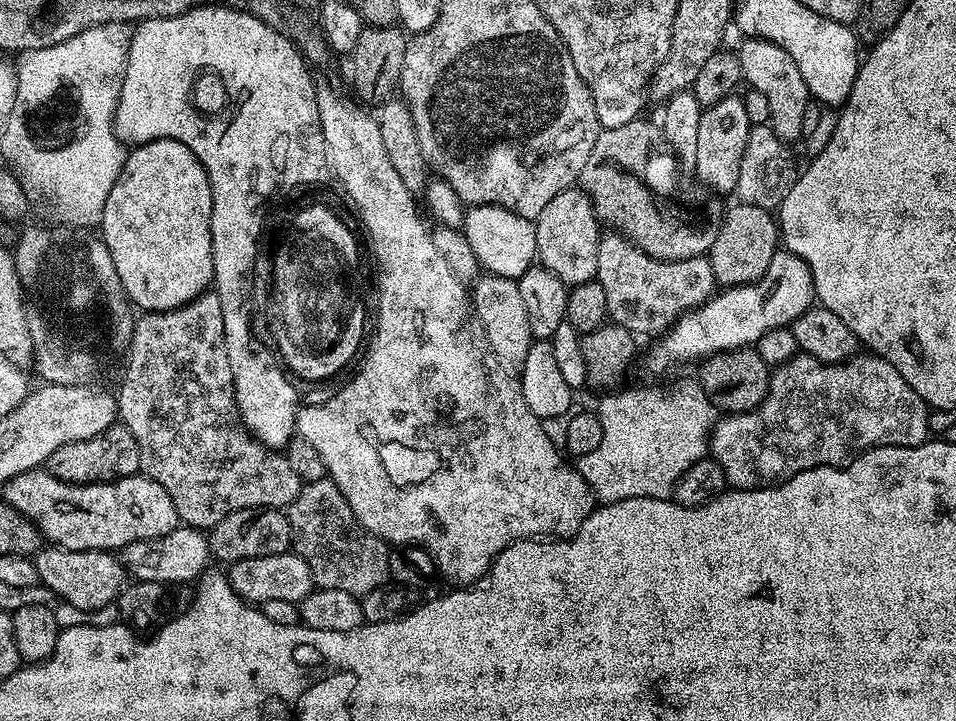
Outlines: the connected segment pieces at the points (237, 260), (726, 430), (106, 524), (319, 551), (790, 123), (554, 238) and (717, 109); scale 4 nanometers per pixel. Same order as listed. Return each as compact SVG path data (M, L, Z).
M201 3L199 8L192 8L185 16L168 16L165 20L142 20L135 25L132 41L128 47L128 61L124 67L124 78L120 81L120 99L116 101L116 117L112 123L116 128L116 136L125 145L139 146L149 144L155 140L173 140L182 142L198 158L198 162L206 170L210 182L210 194L212 195L212 217L210 218L210 234L212 235L212 284L218 294L218 302L222 302L222 326L226 334L226 358L230 358L230 374L234 378L234 390L236 391L236 405L240 407L240 416L244 420L249 432L256 439L261 440L267 448L283 449L296 431L296 413L298 411L298 393L296 387L287 380L278 366L274 366L274 360L270 354L266 354L263 348L244 348L244 323L246 323L246 293L244 293L244 280L248 280L248 268L251 265L251 255L256 252L256 219L258 213L252 208L252 200L257 200L254 192L265 192L268 196L268 184L276 184L281 190L296 188L299 184L320 184L324 179L329 179L328 151L322 134L322 122L318 118L318 102L316 101L317 85L312 84L312 76L308 73L309 65L300 64L302 52L291 39L283 35L281 29L272 28L266 22L262 22L257 16L247 12L241 12L239 8L230 8L223 3Z
M798 354L793 360L787 360L786 363L779 365L769 375L768 393L766 394L766 398L760 401L758 407L749 412L737 412L717 419L710 437L710 456L711 459L718 462L718 466L722 466L729 485L733 489L770 488L774 484L780 484L784 480L790 479L791 476L798 474L802 470L810 470L811 468L839 468L845 464L849 464L857 456L861 456L863 452L869 452L872 448L881 448L882 446L906 446L907 448L913 448L914 446L923 444L930 436L928 430L929 411L928 405L909 386L906 378L902 378L902 374L898 374L898 370L894 370L894 366L890 366L890 362L886 362L881 356L875 354L857 354L851 360L845 360L842 364L823 364L822 362L818 362L818 358Z
M43 467L31 468L28 472L10 478L3 485L2 498L14 506L14 510L30 518L49 545L75 552L115 553L130 546L130 542L142 542L170 534L180 524L180 516L174 510L174 502L170 502L170 494L166 494L158 482L143 474L113 480L110 484L71 484L54 478L54 474Z
M330 478L304 484L298 498L294 498L286 511L292 531L292 548L304 559L306 566L310 566L316 588L346 590L346 594L359 598L389 583L389 545L356 521L342 490L338 490Z
M745 39L745 43L738 48L740 57L740 75L743 83L748 88L760 91L764 97L770 98L770 118L768 124L774 130L774 134L778 134L778 138L785 142L799 141L801 139L800 131L802 130L802 114L805 113L806 106L810 103L810 95L807 90L806 82L802 80L801 71L794 64L794 59L790 58L790 54L772 41L763 39Z
M573 186L554 194L534 223L539 267L550 270L550 274L557 276L565 286L596 279L602 224L591 196L583 188Z
M739 95L722 98L716 104L707 105L701 111L698 122L698 162L695 175L700 176L699 183L717 194L735 193L738 186L738 174L742 170L742 154L746 154L746 138L752 129L752 123L746 118L746 106Z

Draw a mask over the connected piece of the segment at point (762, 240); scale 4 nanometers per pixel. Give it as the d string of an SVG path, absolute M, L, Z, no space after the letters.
M733 203L724 213L724 221L718 230L718 238L714 238L714 246L707 252L710 266L714 270L717 285L724 288L736 288L740 284L753 284L770 266L770 258L778 251L782 237L778 227L778 220L769 209L750 206L749 204Z

